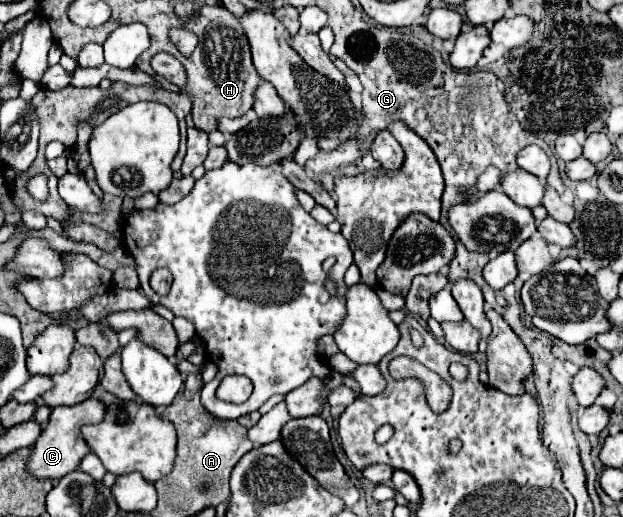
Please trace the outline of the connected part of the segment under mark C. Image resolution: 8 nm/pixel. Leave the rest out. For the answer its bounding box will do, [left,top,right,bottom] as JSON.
[26,399,104,479]

